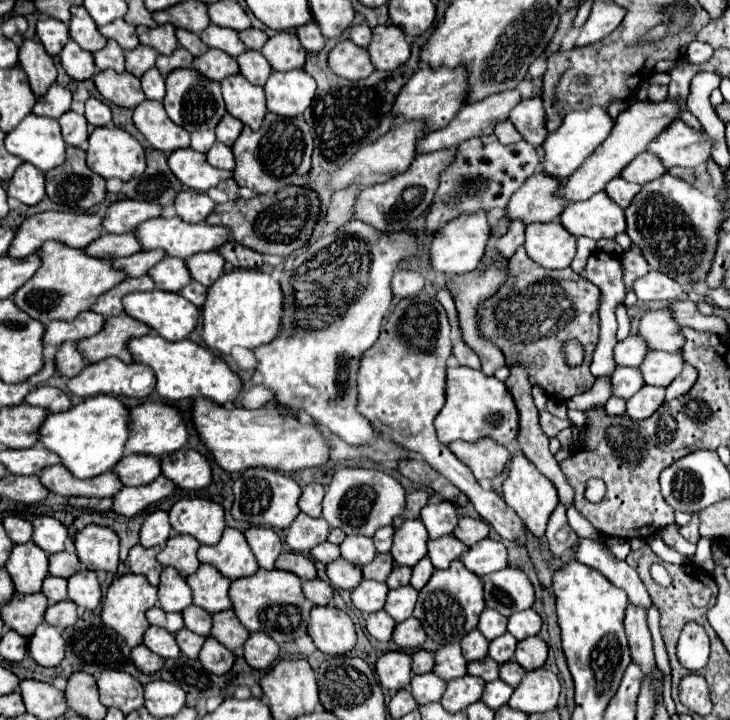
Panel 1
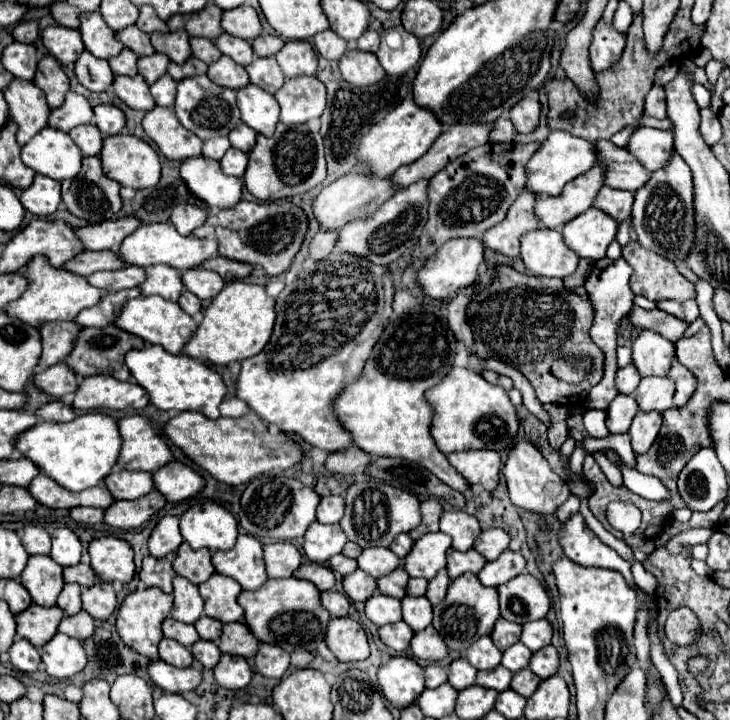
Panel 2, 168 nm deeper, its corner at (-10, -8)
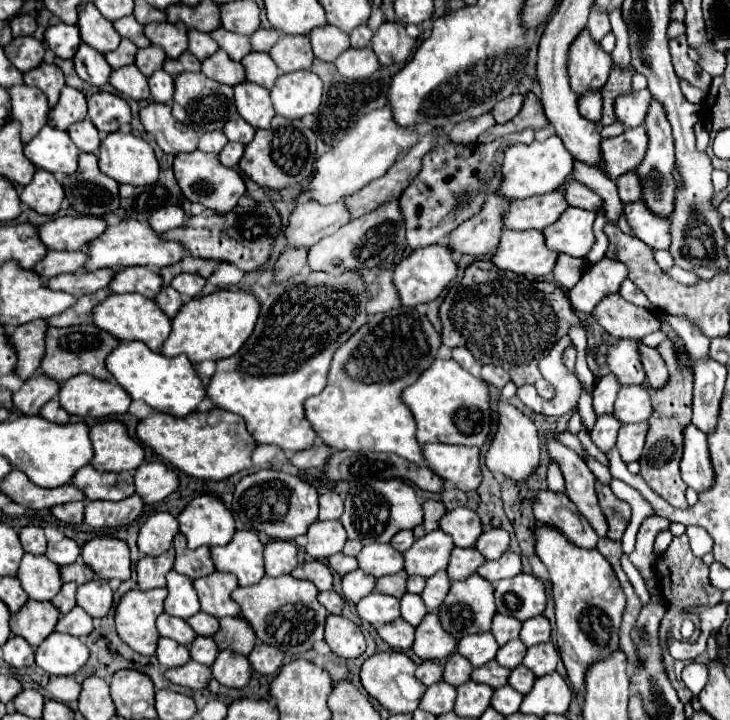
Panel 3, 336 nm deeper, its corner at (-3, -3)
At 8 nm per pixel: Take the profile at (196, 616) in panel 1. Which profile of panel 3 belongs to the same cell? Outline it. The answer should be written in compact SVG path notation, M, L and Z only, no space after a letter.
M196 613L188 619L188 625L198 633L198 635L206 635L206 637L212 637L216 631L218 631L218 619L208 615L208 613Z

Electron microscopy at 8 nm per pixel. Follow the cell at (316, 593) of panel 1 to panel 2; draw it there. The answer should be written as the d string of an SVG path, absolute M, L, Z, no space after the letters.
M337 590L321 592L321 604L329 610L331 616L347 616L349 610L349 598Z

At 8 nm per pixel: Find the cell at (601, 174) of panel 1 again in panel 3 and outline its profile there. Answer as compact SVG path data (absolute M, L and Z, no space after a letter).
M562 189L548 195L534 195L532 199L510 201L504 211L504 227L512 231L536 229L542 231L552 225L568 207Z

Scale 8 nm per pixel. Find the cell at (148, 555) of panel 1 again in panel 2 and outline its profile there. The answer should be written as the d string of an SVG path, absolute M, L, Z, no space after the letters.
M175 552L167 554L165 558L153 558L153 556L145 556L143 558L143 566L141 566L141 572L139 572L139 578L145 586L157 586L161 588L163 592L173 592L173 586L171 586L171 580L175 576L173 568L171 568L171 562L175 558Z

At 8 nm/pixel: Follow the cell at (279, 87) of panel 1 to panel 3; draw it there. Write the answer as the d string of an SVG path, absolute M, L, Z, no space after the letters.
M294 71L284 73L276 79L272 87L272 103L278 115L284 115L286 119L302 119L308 113L316 113L322 99L322 81L312 71Z

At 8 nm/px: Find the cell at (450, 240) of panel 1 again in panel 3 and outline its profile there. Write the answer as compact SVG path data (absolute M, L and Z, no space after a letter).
M428 245L424 249L416 249L410 257L402 259L392 273L392 283L398 289L400 305L416 307L420 303L434 301L442 289L456 277L456 263L452 261L452 251L444 245Z

